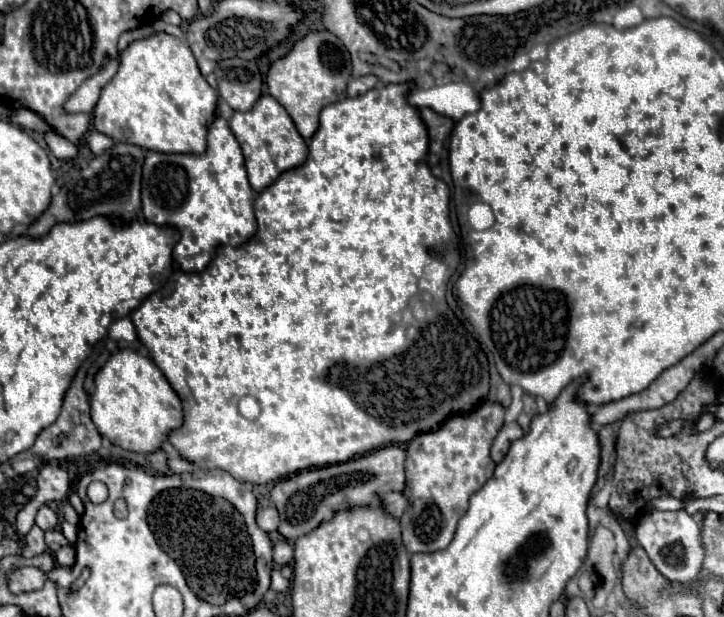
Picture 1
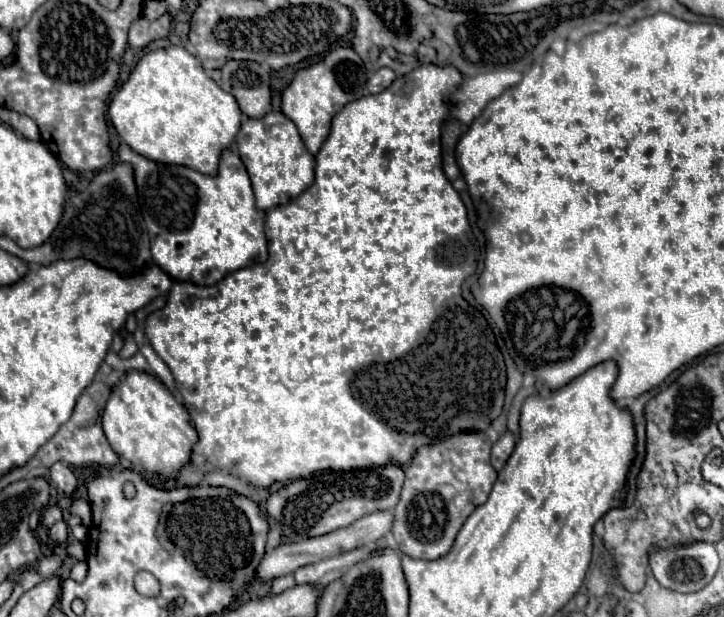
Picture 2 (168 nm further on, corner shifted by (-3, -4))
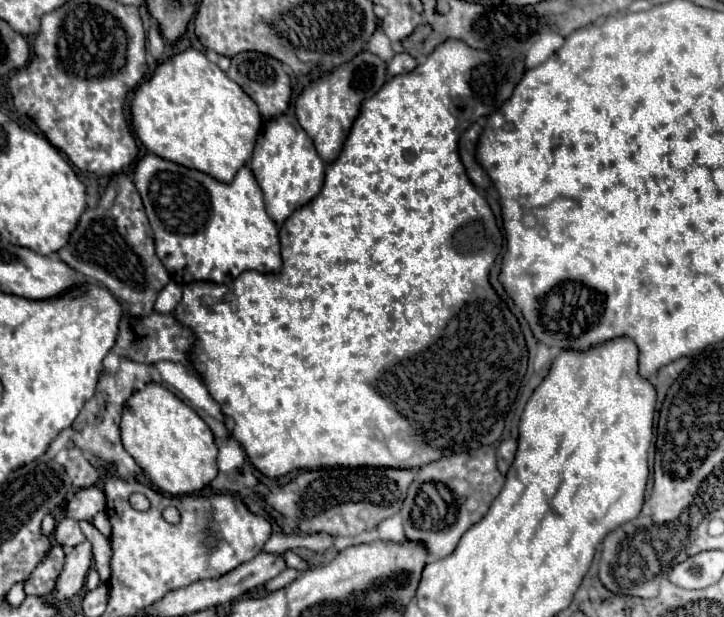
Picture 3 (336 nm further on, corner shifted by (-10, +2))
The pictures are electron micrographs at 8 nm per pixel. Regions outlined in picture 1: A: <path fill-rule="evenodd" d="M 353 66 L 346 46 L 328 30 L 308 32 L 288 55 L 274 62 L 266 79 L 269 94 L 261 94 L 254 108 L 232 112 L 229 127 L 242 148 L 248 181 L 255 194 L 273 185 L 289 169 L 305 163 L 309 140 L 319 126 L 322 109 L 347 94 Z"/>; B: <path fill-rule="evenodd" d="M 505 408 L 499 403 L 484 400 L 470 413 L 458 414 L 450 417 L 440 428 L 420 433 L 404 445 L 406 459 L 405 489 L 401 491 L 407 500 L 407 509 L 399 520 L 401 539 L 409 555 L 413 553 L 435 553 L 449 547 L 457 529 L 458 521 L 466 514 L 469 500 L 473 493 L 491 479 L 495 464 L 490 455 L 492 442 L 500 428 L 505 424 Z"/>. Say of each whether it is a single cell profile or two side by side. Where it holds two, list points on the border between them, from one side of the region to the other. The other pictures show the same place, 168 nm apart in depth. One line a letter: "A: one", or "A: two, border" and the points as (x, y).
A: two, border (269, 93), (287, 112), (295, 128), (307, 142)
B: one

